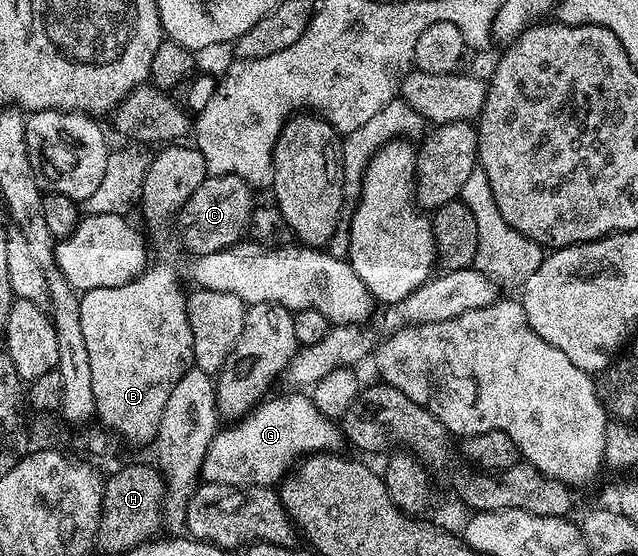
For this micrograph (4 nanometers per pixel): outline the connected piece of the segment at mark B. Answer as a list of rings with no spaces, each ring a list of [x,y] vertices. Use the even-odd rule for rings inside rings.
[[[178,244],[154,246],[153,253],[156,261],[150,264],[149,268],[136,277],[133,281],[123,283],[119,287],[99,287],[84,290],[80,294],[81,306],[79,307],[79,323],[83,323],[83,340],[87,343],[87,355],[91,359],[91,391],[95,395],[95,417],[99,422],[102,421],[107,428],[113,433],[118,433],[125,441],[130,441],[133,445],[149,445],[152,446],[157,439],[159,431],[159,423],[163,419],[163,410],[167,407],[168,397],[171,391],[175,389],[179,379],[183,379],[183,375],[191,368],[194,368],[194,341],[191,323],[188,321],[188,307],[186,305],[186,290],[181,290],[178,282],[177,269],[179,263],[177,255],[181,252]]]

